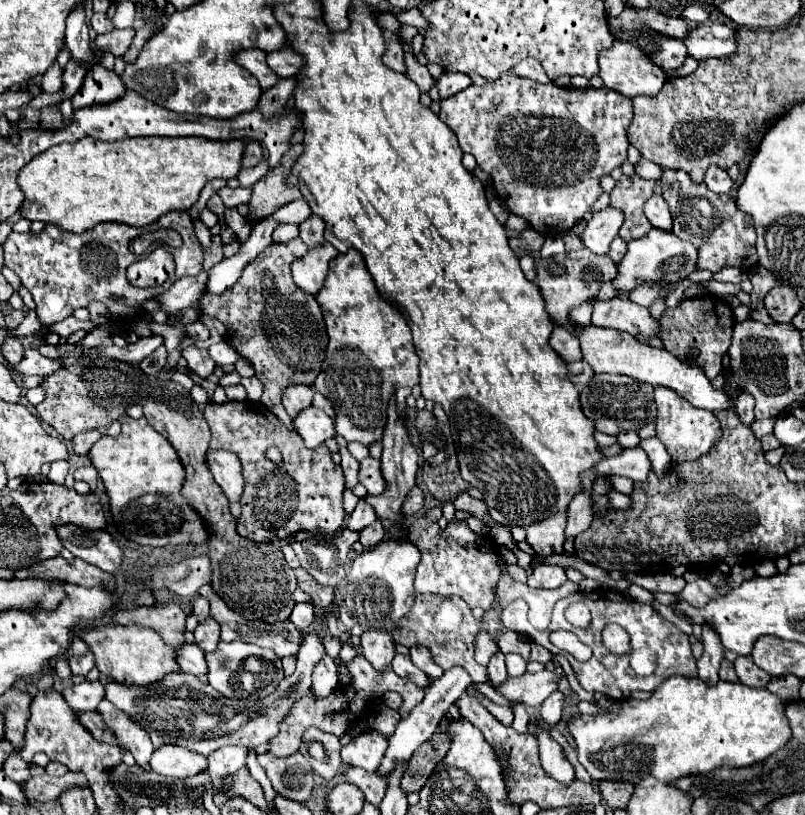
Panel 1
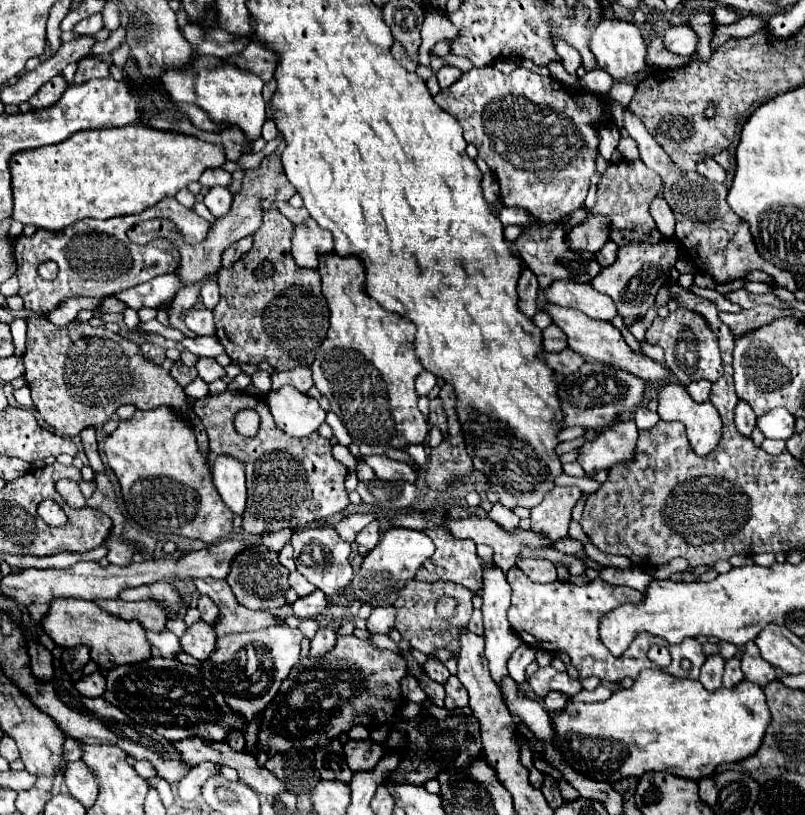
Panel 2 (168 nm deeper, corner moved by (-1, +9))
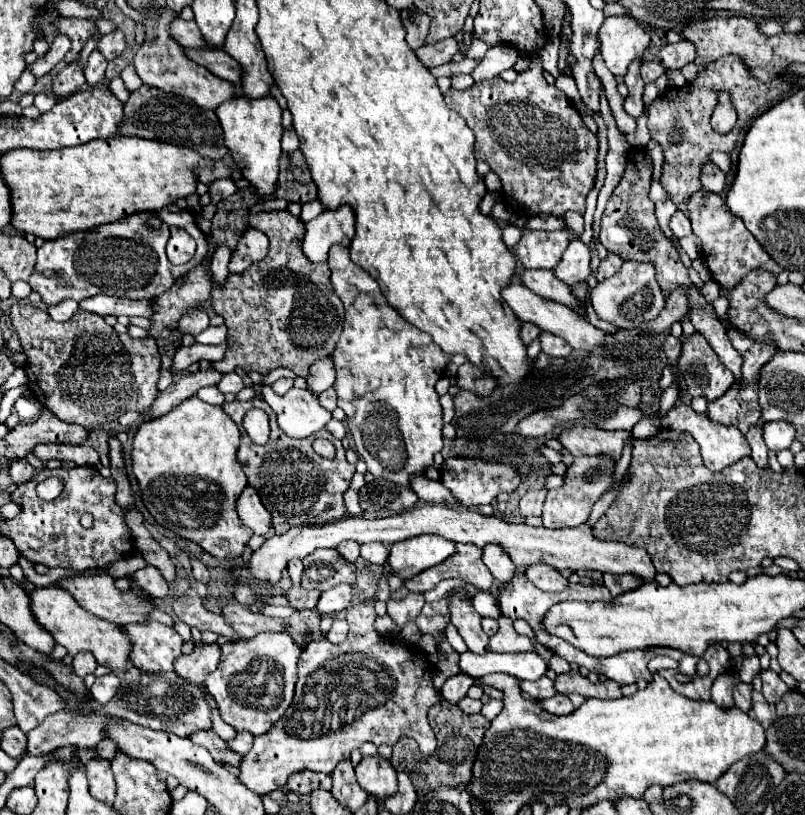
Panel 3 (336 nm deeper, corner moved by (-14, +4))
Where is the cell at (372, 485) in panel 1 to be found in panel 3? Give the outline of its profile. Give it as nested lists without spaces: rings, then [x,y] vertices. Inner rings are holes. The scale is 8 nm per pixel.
[[[418,475],[418,477],[412,479],[412,489],[414,489],[414,493],[416,493],[422,501],[448,503],[448,505],[458,503],[458,499],[452,495],[452,491],[448,491],[440,481],[428,479],[428,477],[424,477],[424,475]]]

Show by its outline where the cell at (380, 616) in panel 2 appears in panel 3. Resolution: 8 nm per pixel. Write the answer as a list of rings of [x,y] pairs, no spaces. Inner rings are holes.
[[[410,593],[398,601],[388,601],[388,615],[398,627],[404,627],[408,621],[414,621],[420,615],[420,609],[424,605],[424,595]]]

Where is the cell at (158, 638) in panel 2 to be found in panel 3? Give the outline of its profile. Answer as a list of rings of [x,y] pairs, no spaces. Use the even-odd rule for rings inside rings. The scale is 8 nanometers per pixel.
[[[144,621],[144,623],[126,623],[120,625],[120,631],[124,631],[124,635],[128,637],[132,651],[130,651],[130,665],[140,669],[140,671],[170,671],[174,659],[180,653],[182,647],[182,637],[164,623],[156,623],[156,621]]]

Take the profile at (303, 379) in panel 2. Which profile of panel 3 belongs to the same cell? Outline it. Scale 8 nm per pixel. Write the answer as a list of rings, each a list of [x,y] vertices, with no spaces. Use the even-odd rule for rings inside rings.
[[[324,357],[324,359],[318,359],[318,363],[312,363],[310,375],[306,381],[308,381],[310,391],[320,395],[322,391],[334,385],[334,379],[336,379],[336,373],[334,373],[332,357]]]

